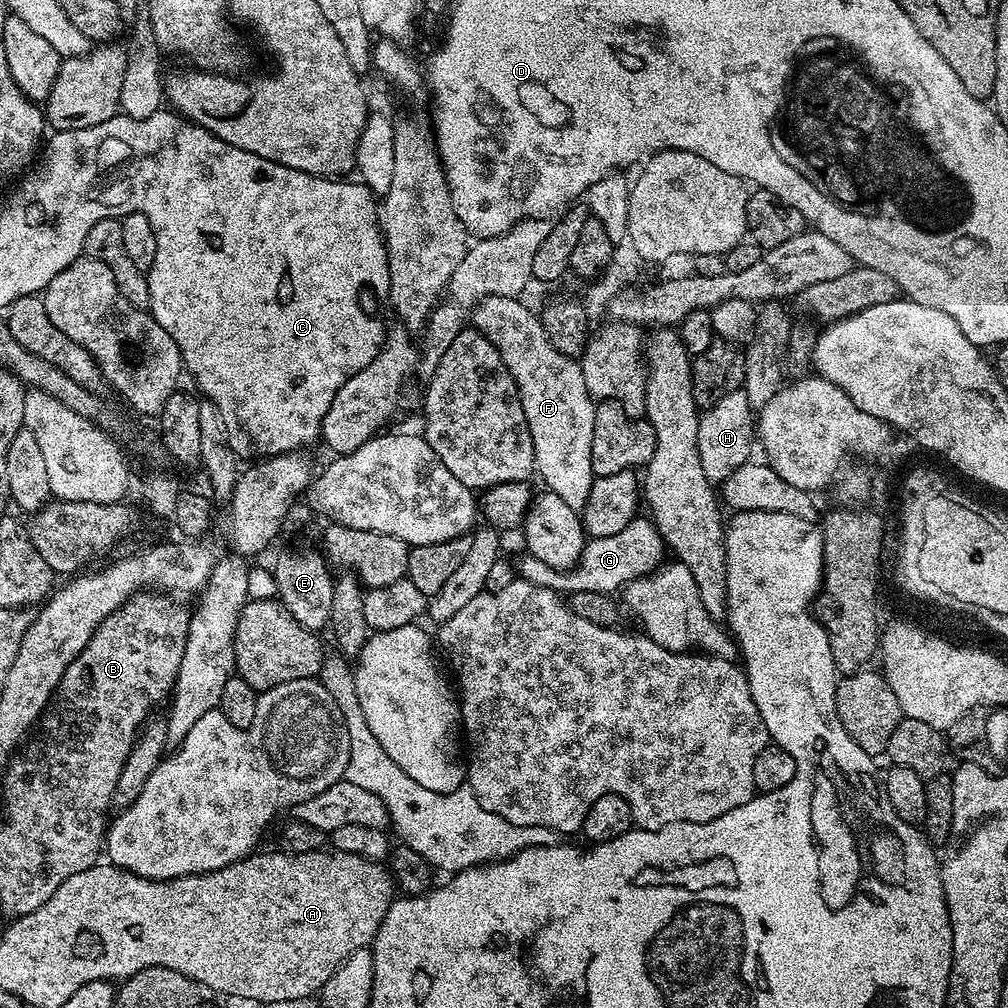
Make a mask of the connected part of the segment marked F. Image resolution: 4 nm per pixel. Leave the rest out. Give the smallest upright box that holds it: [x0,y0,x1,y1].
[470,296,597,510]

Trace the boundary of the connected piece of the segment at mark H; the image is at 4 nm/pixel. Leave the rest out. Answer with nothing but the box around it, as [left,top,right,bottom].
[698,389,756,484]

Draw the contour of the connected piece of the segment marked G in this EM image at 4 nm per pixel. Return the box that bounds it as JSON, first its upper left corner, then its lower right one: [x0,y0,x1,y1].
[518,518,666,594]

